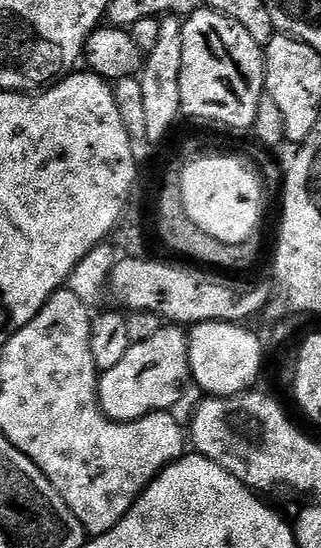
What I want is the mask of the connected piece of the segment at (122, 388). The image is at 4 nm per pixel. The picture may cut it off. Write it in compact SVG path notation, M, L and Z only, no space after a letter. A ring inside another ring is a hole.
M163 325L156 336L143 342L131 342L128 352L116 368L101 371L98 379L98 403L113 422L135 422L158 410L173 411L184 387L191 381L190 339L181 325Z

